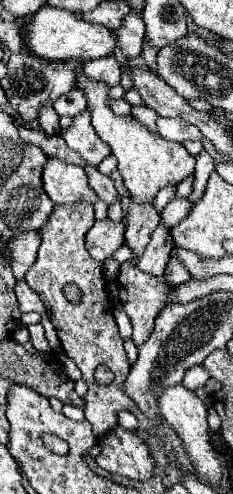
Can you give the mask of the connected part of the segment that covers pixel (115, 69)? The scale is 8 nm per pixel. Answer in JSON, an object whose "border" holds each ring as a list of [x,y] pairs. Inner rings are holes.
{"border":[[[104,56],[98,60],[84,62],[84,76],[92,80],[102,80],[108,86],[120,84],[120,64],[114,56]]]}

